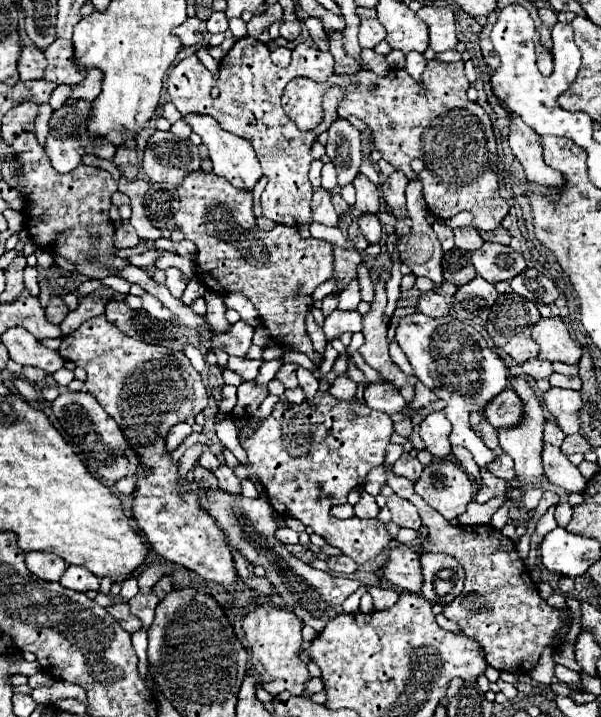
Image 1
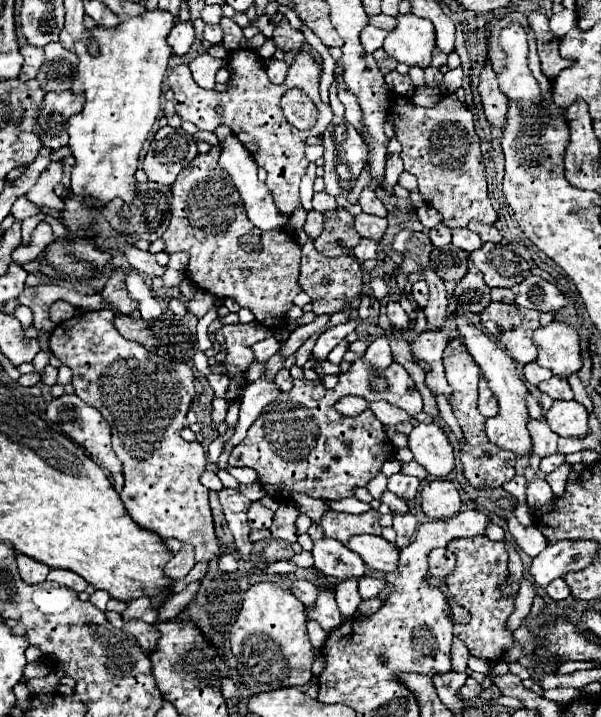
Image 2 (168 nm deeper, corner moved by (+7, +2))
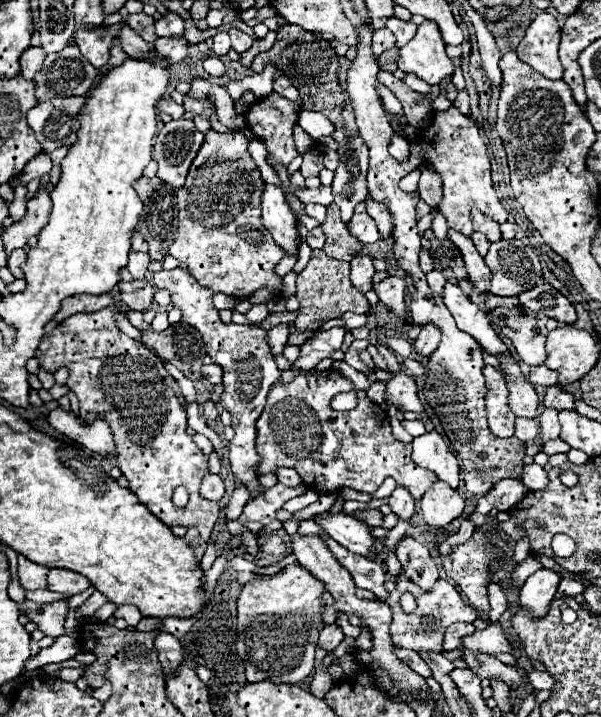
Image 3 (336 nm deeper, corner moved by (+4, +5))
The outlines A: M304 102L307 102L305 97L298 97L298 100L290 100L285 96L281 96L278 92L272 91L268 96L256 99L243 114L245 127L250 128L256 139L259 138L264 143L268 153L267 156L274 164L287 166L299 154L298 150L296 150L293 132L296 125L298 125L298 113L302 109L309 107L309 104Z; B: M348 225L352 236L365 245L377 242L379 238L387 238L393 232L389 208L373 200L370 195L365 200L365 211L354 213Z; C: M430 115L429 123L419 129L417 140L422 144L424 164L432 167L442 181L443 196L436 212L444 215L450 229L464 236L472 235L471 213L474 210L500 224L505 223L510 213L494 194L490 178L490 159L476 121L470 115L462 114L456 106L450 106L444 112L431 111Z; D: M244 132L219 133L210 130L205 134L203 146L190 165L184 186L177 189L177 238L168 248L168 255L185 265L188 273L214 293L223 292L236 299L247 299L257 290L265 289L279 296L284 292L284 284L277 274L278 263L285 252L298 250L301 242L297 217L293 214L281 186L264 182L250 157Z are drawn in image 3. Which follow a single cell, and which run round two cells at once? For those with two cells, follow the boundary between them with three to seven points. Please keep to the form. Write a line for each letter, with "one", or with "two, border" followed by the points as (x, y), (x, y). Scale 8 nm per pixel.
A: one
B: two, border (364, 211), (372, 218), (381, 237)
C: one
D: two, border (264, 182), (260, 194), (260, 219), (272, 240), (285, 251)

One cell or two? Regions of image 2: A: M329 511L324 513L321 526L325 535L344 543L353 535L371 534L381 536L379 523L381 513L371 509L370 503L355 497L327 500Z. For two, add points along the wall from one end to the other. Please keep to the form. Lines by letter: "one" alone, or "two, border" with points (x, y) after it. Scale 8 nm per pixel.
A: two, border (371, 509), (359, 513), (329, 510)

